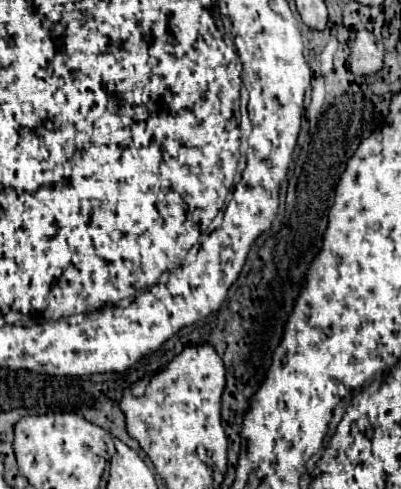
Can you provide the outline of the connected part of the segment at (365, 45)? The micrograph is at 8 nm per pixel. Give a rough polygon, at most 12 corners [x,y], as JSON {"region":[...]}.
{"region":[[368,31],[350,45],[350,69],[370,75],[382,69],[382,49]]}

